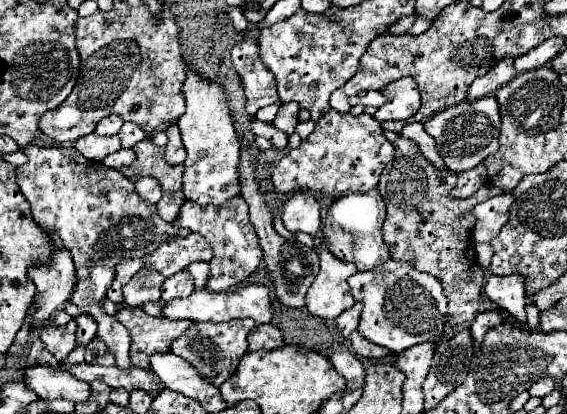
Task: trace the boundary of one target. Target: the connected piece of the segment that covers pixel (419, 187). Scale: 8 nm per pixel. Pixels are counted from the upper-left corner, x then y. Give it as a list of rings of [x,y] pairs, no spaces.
[[[384,131],[384,135],[388,135],[392,145],[396,147],[396,157],[392,163],[388,163],[388,167],[384,169],[384,175],[380,177],[380,183],[378,183],[378,191],[386,199],[386,211],[388,211],[386,221],[382,225],[384,243],[388,245],[392,259],[404,259],[404,261],[412,259],[416,263],[418,271],[430,273],[442,283],[444,293],[448,297],[450,323],[454,327],[464,327],[464,325],[468,325],[468,321],[474,321],[474,317],[478,315],[480,293],[482,293],[482,285],[484,285],[484,269],[476,263],[476,251],[474,251],[474,241],[472,241],[472,233],[470,233],[477,221],[471,213],[472,207],[480,201],[500,195],[500,189],[492,183],[486,183],[484,187],[480,187],[480,191],[476,191],[476,195],[470,195],[468,199],[456,199],[450,195],[450,191],[454,189],[454,185],[458,181],[458,175],[454,171],[448,171],[448,169],[438,171],[436,167],[432,167],[432,163],[428,163],[428,159],[424,159],[424,155],[420,153],[420,147],[414,141],[408,141],[406,137],[402,137],[398,133],[390,133],[390,131]]]

